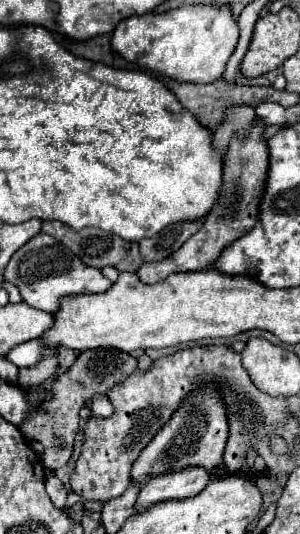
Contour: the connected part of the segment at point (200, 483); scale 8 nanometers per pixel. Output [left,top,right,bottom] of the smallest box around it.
[136,466,210,510]

